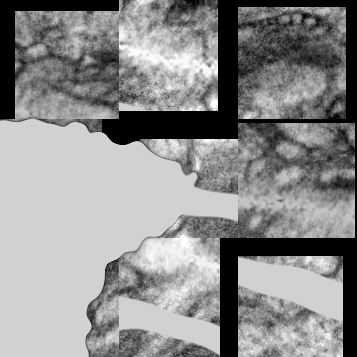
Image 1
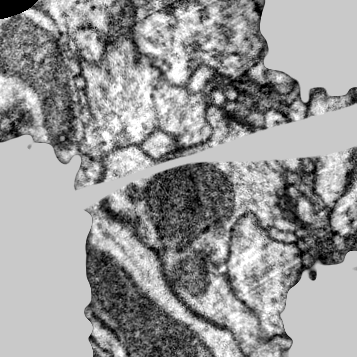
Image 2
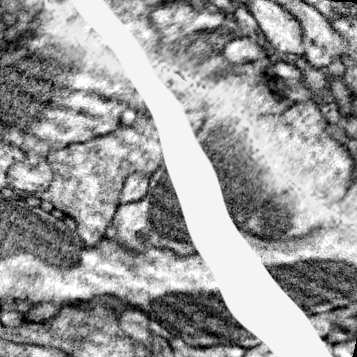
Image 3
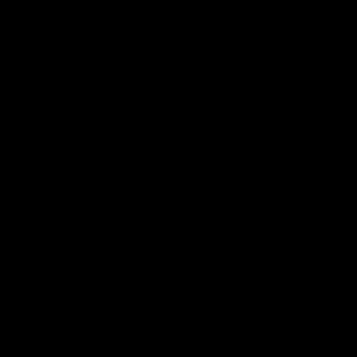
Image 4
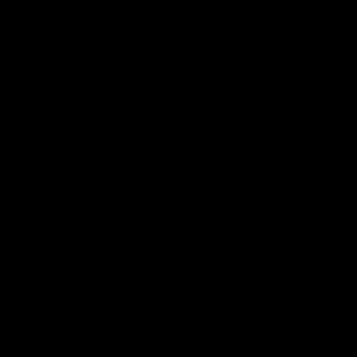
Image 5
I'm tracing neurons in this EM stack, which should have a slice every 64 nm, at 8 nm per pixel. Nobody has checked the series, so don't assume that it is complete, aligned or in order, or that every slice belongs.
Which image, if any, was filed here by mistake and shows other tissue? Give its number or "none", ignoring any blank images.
none

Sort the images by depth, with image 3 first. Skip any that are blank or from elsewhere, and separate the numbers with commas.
3, 2, 1

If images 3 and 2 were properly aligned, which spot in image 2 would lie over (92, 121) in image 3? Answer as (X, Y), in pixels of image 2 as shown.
(171, 58)

